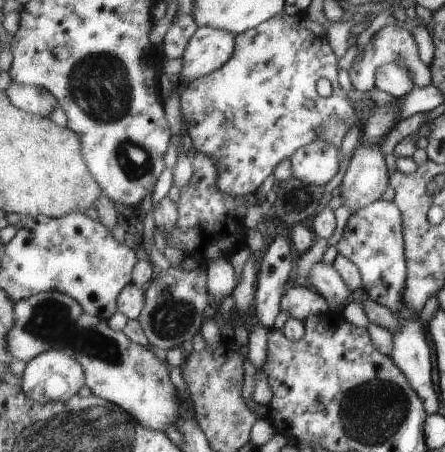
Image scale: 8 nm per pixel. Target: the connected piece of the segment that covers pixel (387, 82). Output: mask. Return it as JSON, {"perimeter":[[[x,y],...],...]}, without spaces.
{"perimeter":[[[395,60],[380,67],[377,87],[392,96],[402,98],[416,89],[417,82],[411,69],[404,62]]]}

